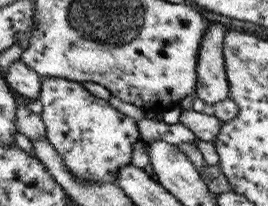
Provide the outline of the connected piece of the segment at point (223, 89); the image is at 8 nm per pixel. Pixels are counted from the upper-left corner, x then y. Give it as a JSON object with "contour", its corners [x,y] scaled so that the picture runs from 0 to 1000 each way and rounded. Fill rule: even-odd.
{"contour":[[[780,102],[735,267],[728,471],[776,529],[851,471],[851,403],[825,277],[825,209],[843,155],[832,112]]]}

